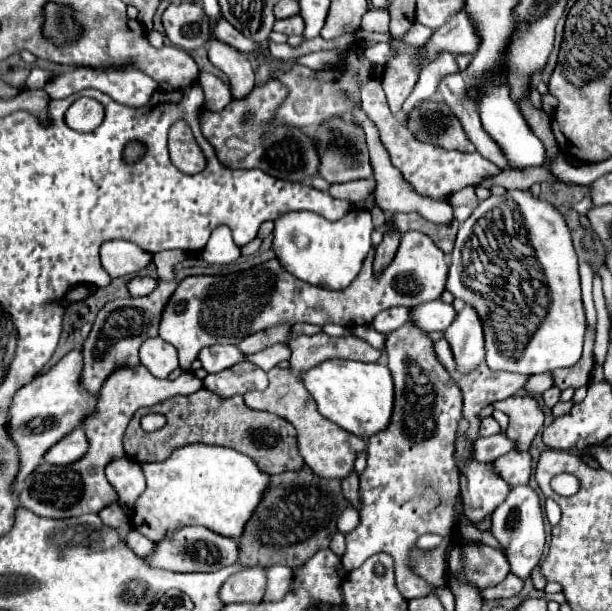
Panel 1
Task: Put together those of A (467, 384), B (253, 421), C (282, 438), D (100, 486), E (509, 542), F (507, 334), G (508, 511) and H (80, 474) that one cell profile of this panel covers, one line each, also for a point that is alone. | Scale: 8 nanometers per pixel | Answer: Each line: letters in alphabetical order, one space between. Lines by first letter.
A
B C
D H
E G
F

